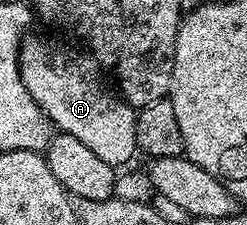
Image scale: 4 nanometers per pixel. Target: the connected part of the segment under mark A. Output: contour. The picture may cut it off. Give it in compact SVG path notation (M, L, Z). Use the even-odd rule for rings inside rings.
M27 36L18 51L18 70L22 76L22 82L28 91L28 95L32 95L35 103L50 118L51 126L55 130L68 135L76 135L76 139L80 139L80 143L85 143L90 150L96 151L96 155L100 155L100 159L104 159L104 163L122 167L121 165L130 156L135 156L136 153L135 106L123 101L111 86L110 90L102 82L104 73L98 62L89 52L83 51L81 48L78 49L69 49L66 45L57 45L56 42L49 41L46 37Z

